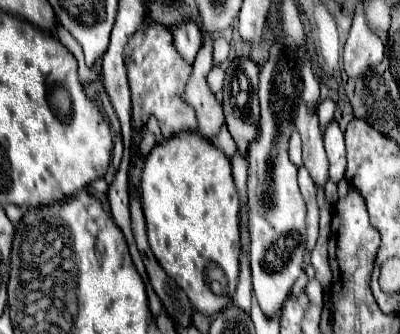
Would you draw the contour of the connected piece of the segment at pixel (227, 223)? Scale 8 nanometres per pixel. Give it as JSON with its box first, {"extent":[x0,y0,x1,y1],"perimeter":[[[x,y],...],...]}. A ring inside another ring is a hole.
{"extent":[140,131,240,317],"perimeter":[[[182,131],[168,141],[154,145],[152,151],[144,157],[140,199],[144,207],[150,247],[158,263],[186,291],[196,311],[208,317],[222,311],[230,301],[226,287],[236,289],[240,273],[240,197],[232,181],[230,159],[198,133]]]}

